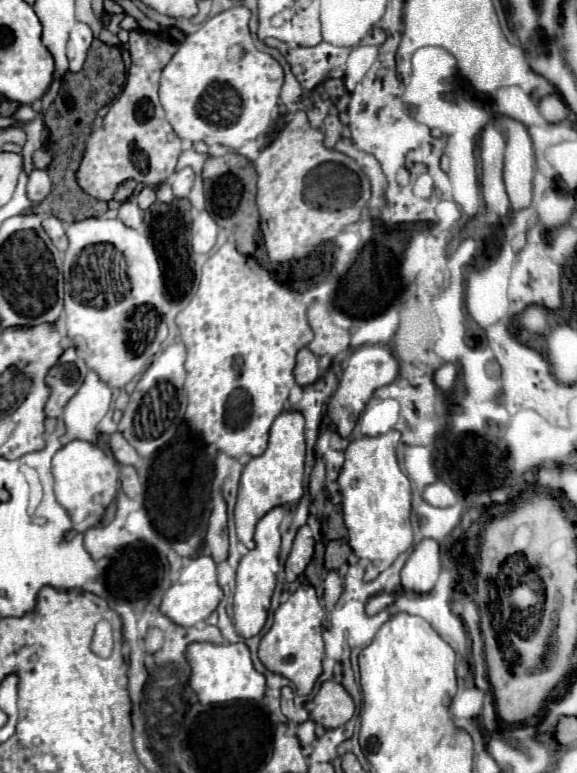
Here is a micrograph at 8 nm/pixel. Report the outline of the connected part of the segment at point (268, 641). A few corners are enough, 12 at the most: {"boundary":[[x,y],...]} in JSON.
{"boundary":[[311,585],[277,607],[261,663],[313,691],[325,611]]}

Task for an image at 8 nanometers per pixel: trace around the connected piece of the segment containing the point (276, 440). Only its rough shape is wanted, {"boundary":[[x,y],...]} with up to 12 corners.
{"boundary":[[287,409],[241,475],[233,511],[251,549],[257,521],[303,495],[305,417]]}

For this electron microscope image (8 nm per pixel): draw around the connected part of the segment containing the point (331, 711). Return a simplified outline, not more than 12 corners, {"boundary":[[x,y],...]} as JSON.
{"boundary":[[323,681],[311,717],[325,729],[345,725],[355,703],[343,685]]}

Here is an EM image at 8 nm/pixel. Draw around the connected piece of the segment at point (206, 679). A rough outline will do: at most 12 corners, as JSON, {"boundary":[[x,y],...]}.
{"boundary":[[189,643],[203,705],[259,701],[265,677],[245,643]]}

